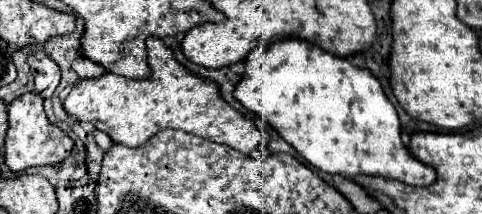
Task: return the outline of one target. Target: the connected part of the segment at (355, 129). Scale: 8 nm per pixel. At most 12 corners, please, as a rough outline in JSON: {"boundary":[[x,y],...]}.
{"boundary":[[296,38],[234,96],[314,168],[428,186],[378,78]]}

